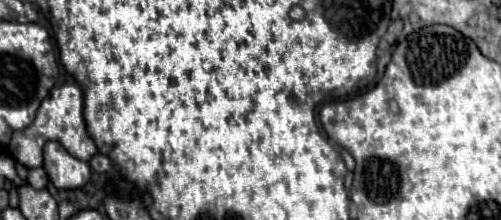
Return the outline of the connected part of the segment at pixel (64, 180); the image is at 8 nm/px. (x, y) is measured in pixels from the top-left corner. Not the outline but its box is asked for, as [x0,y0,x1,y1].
[43,141,91,189]

